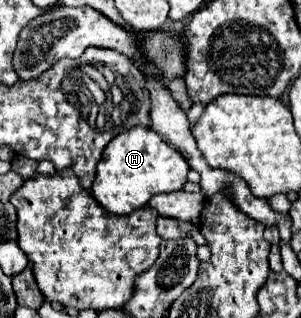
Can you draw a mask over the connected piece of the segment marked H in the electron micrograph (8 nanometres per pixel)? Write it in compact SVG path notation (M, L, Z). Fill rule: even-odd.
M131 128L129 132L121 132L121 136L115 136L107 146L105 152L97 164L97 176L91 186L93 198L111 214L129 214L137 208L143 208L151 196L161 194L161 192L173 192L183 188L187 180L189 164L181 154L177 154L173 148L169 148L167 142L163 142L157 132L151 128Z

